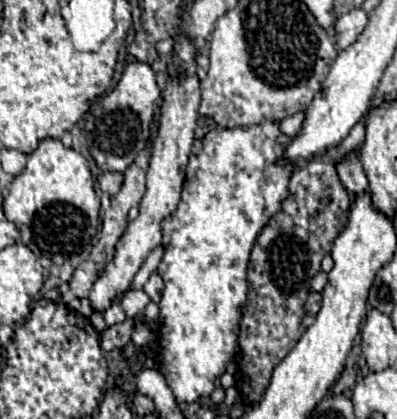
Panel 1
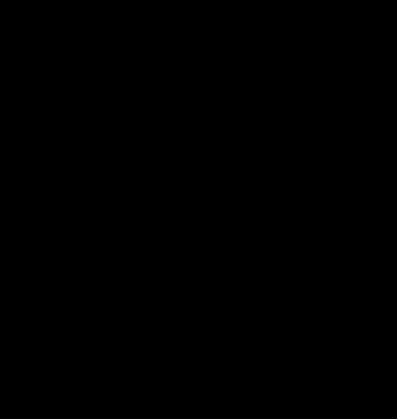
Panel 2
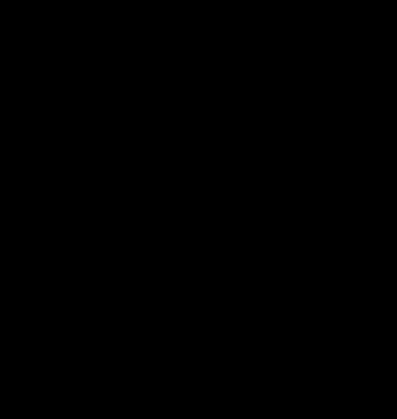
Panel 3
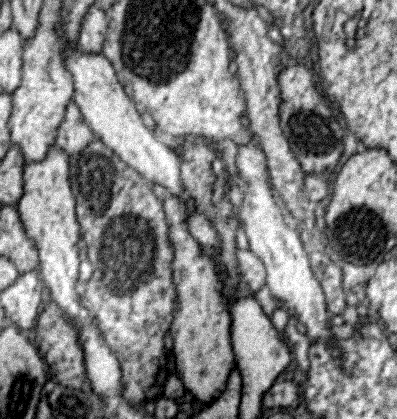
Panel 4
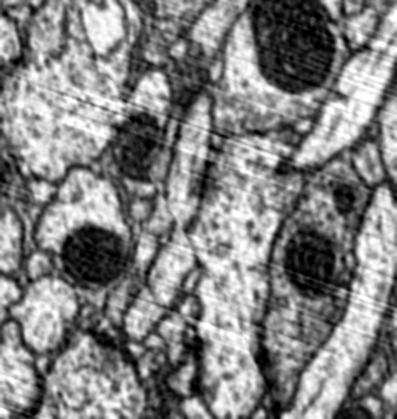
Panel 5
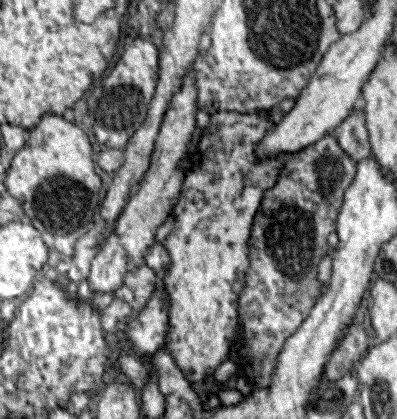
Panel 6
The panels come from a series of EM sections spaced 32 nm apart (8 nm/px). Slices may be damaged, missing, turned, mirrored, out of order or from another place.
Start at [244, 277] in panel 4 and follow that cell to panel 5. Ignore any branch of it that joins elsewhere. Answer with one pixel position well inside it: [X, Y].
[189, 309]

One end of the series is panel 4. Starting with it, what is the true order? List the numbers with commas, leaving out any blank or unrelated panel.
4, 6, 5, 1

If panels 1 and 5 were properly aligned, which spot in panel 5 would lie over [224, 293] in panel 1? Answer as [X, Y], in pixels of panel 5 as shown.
[248, 295]

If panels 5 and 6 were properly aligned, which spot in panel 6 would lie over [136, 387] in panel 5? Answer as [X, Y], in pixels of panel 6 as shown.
[102, 337]

